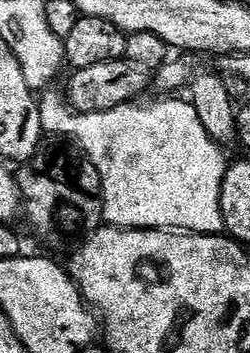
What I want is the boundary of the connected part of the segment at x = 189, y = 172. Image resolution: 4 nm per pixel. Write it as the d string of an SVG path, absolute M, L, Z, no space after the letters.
M49 91L40 98L41 107L41 128L46 134L60 135L65 139L72 139L76 144L81 146L81 150L95 163L95 167L101 176L101 202L103 203L104 224L109 227L119 229L164 229L166 231L188 231L190 233L211 233L220 234L224 230L223 215L221 214L221 184L225 178L227 160L221 154L222 146L210 137L209 133L199 121L199 115L195 107L188 100L177 101L181 99L157 99L150 109L141 109L137 113L137 105L130 103L120 105L106 113L75 113L67 108L67 101L64 96L61 97L54 91Z

